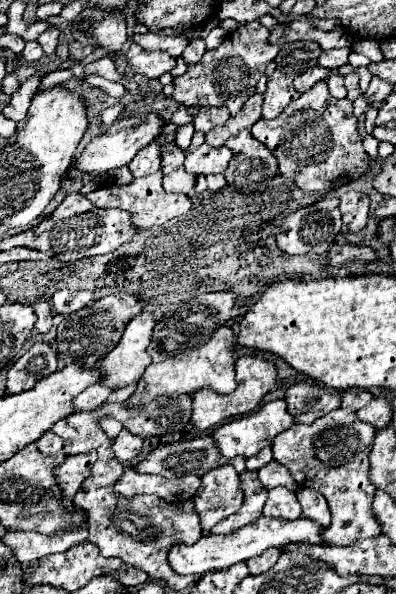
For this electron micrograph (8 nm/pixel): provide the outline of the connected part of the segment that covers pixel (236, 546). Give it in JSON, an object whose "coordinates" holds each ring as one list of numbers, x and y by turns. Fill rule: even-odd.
{"coordinates":[[259,516,255,522,239,528,237,532,228,535,209,534,209,536,201,536,195,544,173,544,167,552,167,562,169,566,183,576,195,576,195,574,205,574,209,570,225,570,231,564,237,562,245,562,257,554,261,554,263,550,275,546,281,548,283,544,289,542,309,542,309,544,321,544,321,526,313,524,307,518,299,518,299,520,281,520,281,518,267,518,267,516]]}

